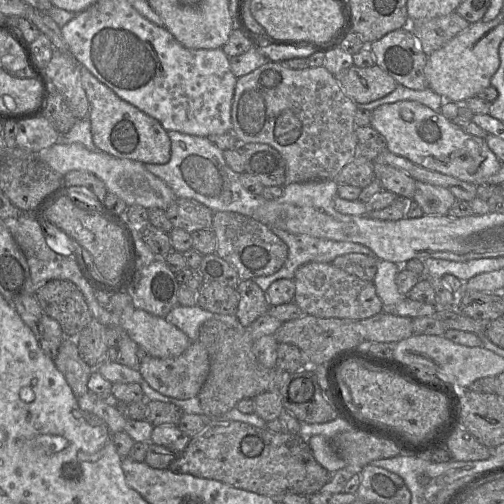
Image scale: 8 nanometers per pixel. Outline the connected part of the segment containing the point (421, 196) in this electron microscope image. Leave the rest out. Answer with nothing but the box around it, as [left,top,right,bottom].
[412,181,457,216]

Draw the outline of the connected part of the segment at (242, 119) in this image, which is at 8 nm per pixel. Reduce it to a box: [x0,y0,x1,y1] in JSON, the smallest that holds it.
[231,61,358,184]

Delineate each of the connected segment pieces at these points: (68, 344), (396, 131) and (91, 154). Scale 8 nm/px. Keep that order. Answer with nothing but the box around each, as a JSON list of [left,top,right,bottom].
[[53,338,93,396],[369,101,502,185],[39,143,177,211]]

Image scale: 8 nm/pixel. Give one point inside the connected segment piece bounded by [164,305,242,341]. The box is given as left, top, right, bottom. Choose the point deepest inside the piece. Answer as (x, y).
(188, 319)

